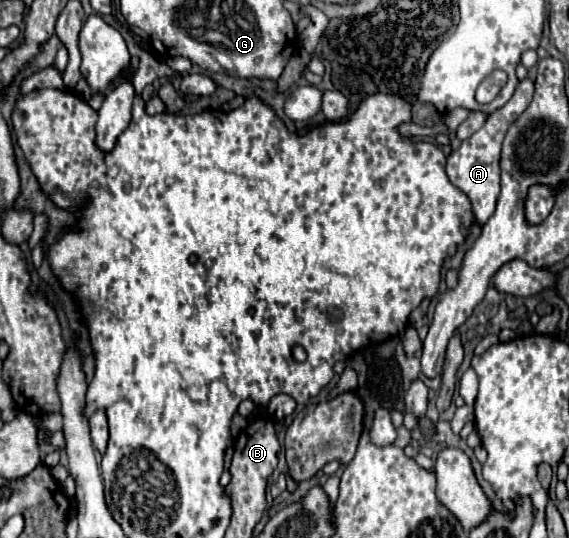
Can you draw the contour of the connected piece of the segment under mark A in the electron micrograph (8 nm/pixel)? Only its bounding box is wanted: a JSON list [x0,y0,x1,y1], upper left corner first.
[446,79,534,225]

